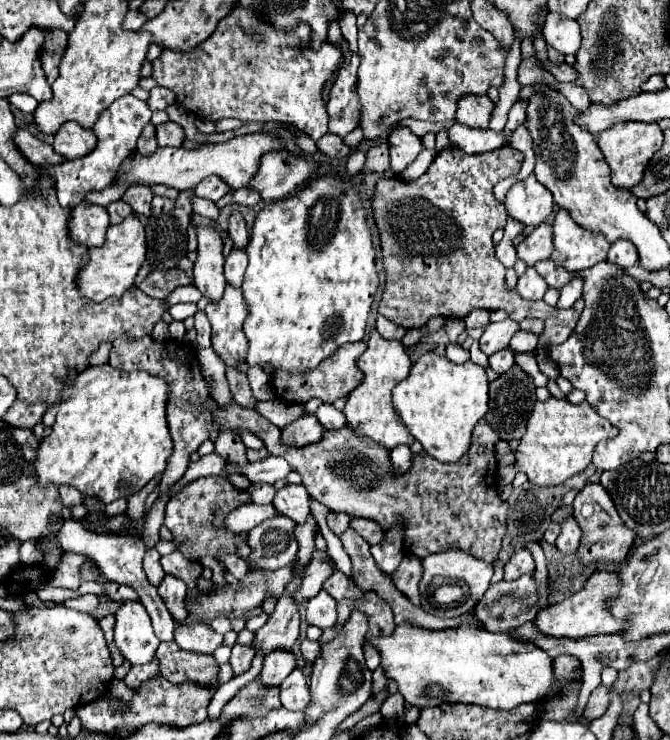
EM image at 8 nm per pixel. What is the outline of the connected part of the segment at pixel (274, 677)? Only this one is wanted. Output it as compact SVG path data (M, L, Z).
M271 651L265 657L261 681L263 685L279 685L297 667L295 655L291 651Z

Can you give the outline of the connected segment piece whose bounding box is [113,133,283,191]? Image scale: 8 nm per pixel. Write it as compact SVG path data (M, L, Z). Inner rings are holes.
M253 133L253 135L239 135L233 137L225 143L207 143L197 149L185 149L185 147L157 147L155 153L151 155L141 155L133 153L125 163L121 165L121 171L117 173L117 179L113 181L115 185L125 185L125 183L143 183L143 185L169 185L177 191L185 189L195 189L197 183L209 175L221 177L229 187L241 189L247 187L251 177L259 169L259 159L267 151L273 149L283 149L283 145L277 141L277 137L267 135L267 133Z

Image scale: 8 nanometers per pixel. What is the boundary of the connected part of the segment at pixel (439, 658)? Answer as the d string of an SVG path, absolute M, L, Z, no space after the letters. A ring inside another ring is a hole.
M401 625L393 631L393 635L383 639L373 639L373 645L381 653L381 667L385 669L385 677L393 679L405 701L417 707L437 707L443 703L475 703L481 707L509 711L523 703L541 703L561 697L573 685L581 687L583 683L579 669L575 669L567 679L557 677L553 671L551 657L545 651L541 651L537 645L521 643L511 635L491 633L471 625L463 625L447 631L427 631L411 625Z

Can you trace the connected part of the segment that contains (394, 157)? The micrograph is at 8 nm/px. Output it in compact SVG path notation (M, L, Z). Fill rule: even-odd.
M393 129L389 135L389 157L393 173L401 175L417 159L421 149L421 137L417 137L409 129Z

